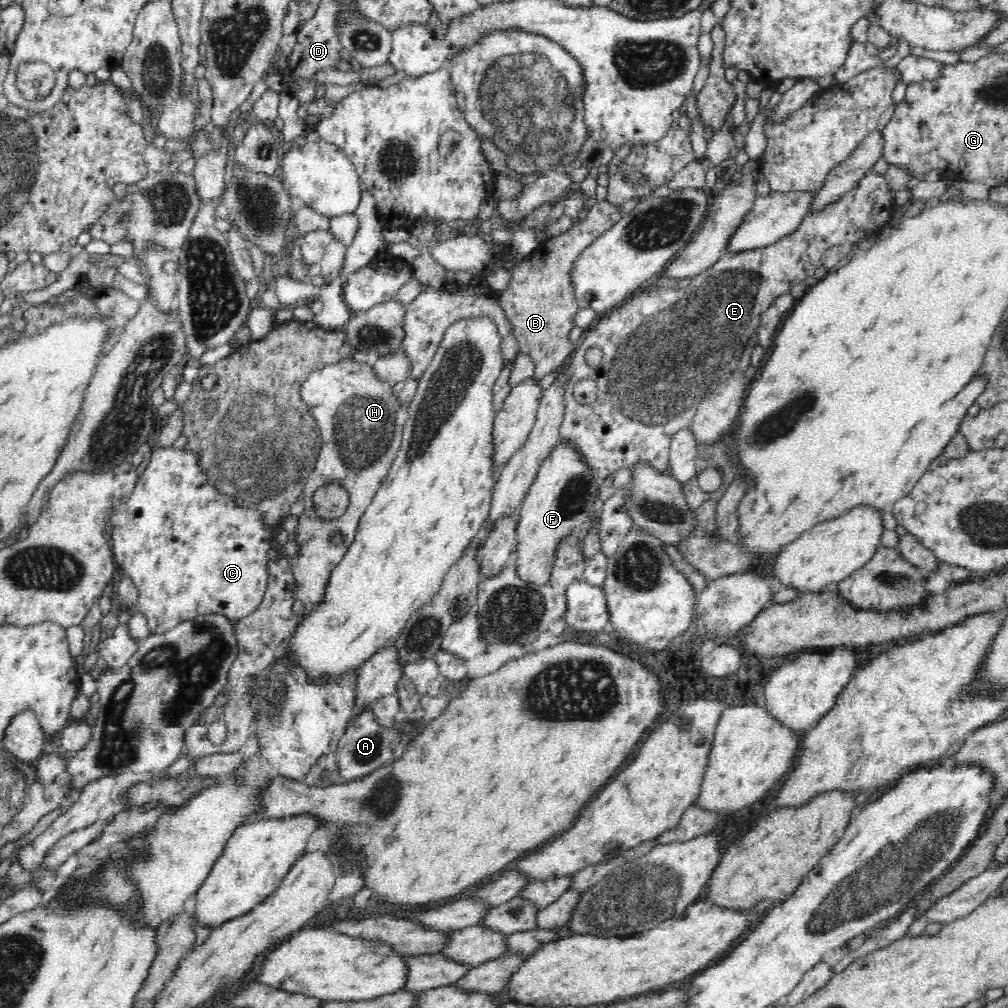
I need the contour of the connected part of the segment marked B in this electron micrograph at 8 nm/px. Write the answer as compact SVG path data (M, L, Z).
M597 201L582 222L576 222L566 232L539 244L511 272L508 288L500 294L499 299L508 319L512 321L519 351L530 355L534 361L534 381L539 382L554 370L560 371L567 364L575 344L568 337L574 327L571 316L578 310L571 293L573 288L569 270L572 261L583 248L605 230L612 228L620 218L622 213L618 207L608 201Z

